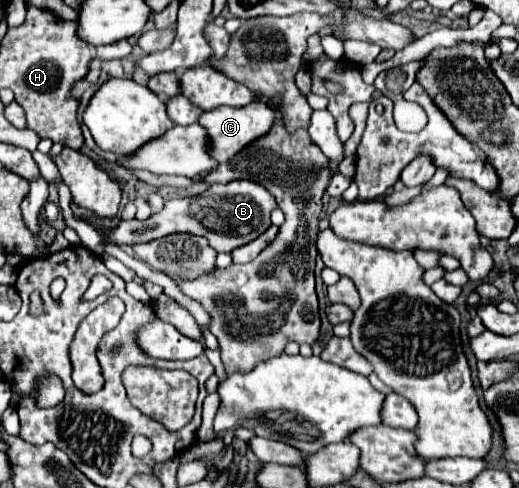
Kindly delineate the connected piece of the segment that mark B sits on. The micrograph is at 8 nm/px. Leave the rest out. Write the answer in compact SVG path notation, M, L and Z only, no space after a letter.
M248 179L230 181L228 185L212 185L208 191L196 197L188 199L170 199L164 203L162 211L150 215L146 221L130 219L120 221L116 229L102 229L98 227L102 239L112 245L136 245L136 243L148 243L152 239L160 239L172 233L190 233L200 235L210 241L210 245L220 253L232 253L236 247L242 247L256 237L260 237L272 223L270 223L270 211L276 207L274 197L260 187L258 183L252 183Z

